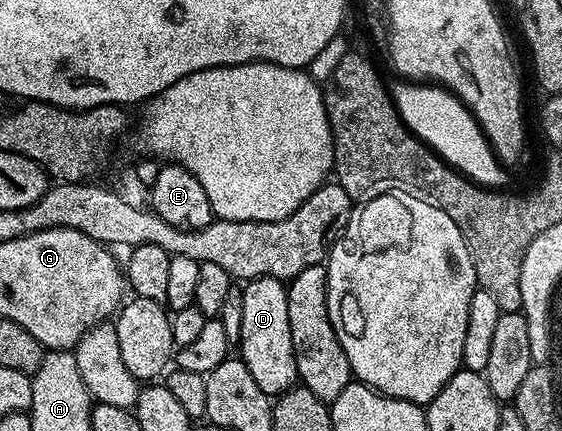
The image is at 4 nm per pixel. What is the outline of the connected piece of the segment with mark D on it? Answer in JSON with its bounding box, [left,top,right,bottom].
[237,275,299,397]

